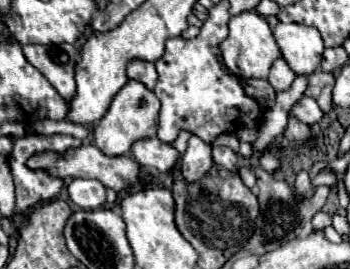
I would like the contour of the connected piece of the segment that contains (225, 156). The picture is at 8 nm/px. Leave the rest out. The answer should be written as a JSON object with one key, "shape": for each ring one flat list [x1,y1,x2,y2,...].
{"shape":[[213,147,213,161,225,169,237,171,237,153,229,147]]}

